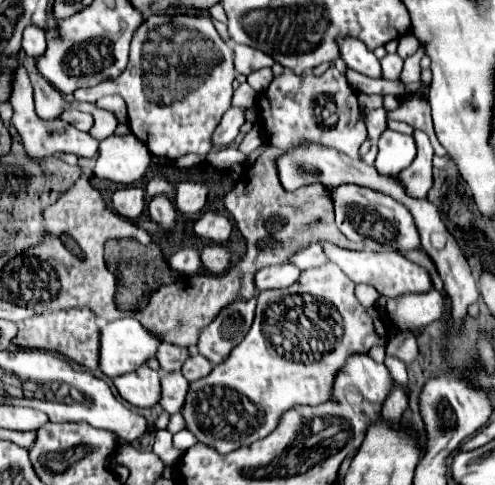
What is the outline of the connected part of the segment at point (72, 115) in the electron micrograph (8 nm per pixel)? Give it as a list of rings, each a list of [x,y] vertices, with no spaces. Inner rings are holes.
[[[64,110],[58,118],[64,120],[64,122],[70,122],[74,128],[86,130],[86,132],[88,132],[90,126],[92,126],[92,114],[84,114],[84,112],[80,112],[80,110]]]

